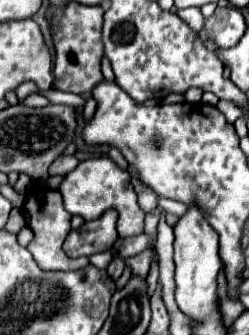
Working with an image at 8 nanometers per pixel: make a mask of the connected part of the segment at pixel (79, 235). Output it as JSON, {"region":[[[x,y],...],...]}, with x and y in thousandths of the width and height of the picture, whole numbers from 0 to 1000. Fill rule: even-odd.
{"region":[[[430,627],[406,651],[341,663],[325,681],[285,687],[253,746],[269,764],[373,764],[414,746],[446,746],[470,699],[470,627]]]}

